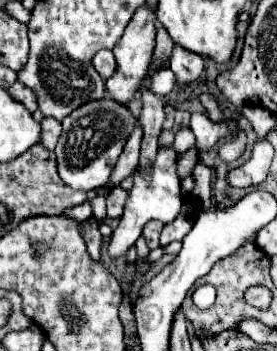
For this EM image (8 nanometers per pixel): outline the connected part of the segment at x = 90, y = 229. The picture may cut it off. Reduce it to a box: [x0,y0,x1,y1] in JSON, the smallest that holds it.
[83,220,101,262]

